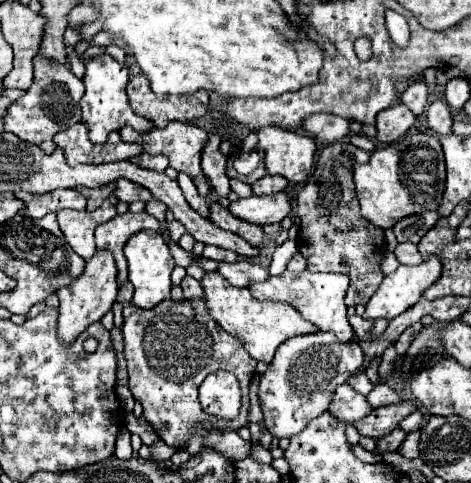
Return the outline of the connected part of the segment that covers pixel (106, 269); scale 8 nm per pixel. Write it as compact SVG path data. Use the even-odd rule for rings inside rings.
M98 250L88 262L84 272L68 286L56 290L60 298L60 318L58 318L58 334L62 340L72 342L84 328L88 328L92 322L98 322L114 304L116 294L118 294L118 284L116 284L116 264L114 256L110 250Z

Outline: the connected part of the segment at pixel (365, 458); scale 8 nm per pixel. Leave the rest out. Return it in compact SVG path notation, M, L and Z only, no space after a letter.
M351 445L354 455L363 462L366 463L378 463L382 462L382 456L380 454L375 454L374 452L367 451L361 445Z

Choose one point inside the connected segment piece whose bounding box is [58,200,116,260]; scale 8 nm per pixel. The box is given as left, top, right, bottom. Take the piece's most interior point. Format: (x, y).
(78, 228)

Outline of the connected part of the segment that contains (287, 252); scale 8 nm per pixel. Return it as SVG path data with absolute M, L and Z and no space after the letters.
M286 240L284 244L276 246L274 256L272 256L272 264L270 264L270 270L268 270L268 272L270 272L270 274L280 274L280 272L284 272L288 260L290 260L296 252L298 252L298 248L296 248L296 242L292 242L292 240Z

